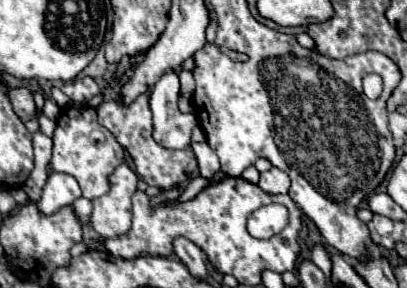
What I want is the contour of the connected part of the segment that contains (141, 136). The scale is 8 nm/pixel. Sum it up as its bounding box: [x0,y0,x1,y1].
[97,88,197,190]

